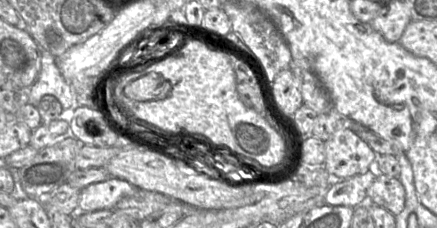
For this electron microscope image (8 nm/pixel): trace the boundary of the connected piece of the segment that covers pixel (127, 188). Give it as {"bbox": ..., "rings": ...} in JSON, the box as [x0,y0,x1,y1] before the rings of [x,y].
{"bbox":[78,177,138,212],"rings":[[[109,177],[104,181],[89,184],[80,190],[78,210],[79,212],[92,212],[108,208],[138,190],[125,180]]]}

